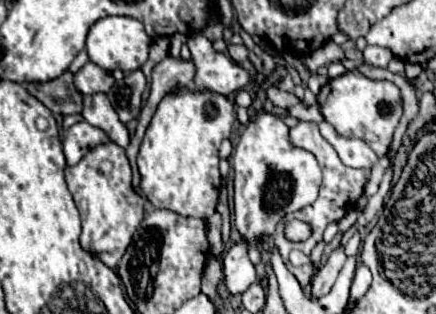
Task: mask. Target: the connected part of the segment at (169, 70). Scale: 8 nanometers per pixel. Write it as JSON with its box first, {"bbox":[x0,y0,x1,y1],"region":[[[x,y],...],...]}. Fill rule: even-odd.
{"bbox":[127,57,195,188],"region":[[[165,57],[159,65],[155,65],[153,69],[153,83],[151,83],[151,95],[145,103],[145,107],[139,113],[139,127],[135,131],[135,135],[131,137],[131,143],[127,147],[127,157],[132,169],[132,185],[138,188],[140,185],[140,174],[137,167],[137,156],[139,153],[139,143],[143,139],[143,133],[159,105],[159,101],[173,89],[177,87],[191,87],[195,77],[195,65],[183,59],[175,59],[175,57]]]}

